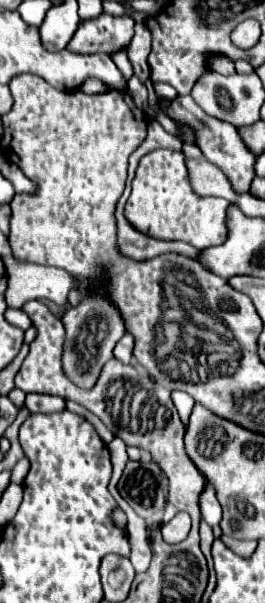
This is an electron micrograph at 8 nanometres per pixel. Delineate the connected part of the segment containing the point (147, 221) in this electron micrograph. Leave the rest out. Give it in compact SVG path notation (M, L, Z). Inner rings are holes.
M154 150L138 164L132 194L126 204L126 218L146 236L158 240L184 240L200 250L206 250L226 242L226 210L228 200L214 196L202 198L192 190L182 152Z

